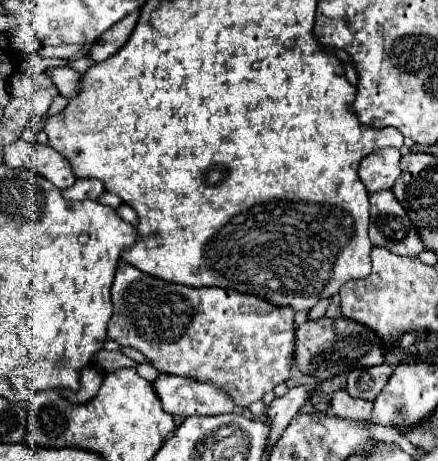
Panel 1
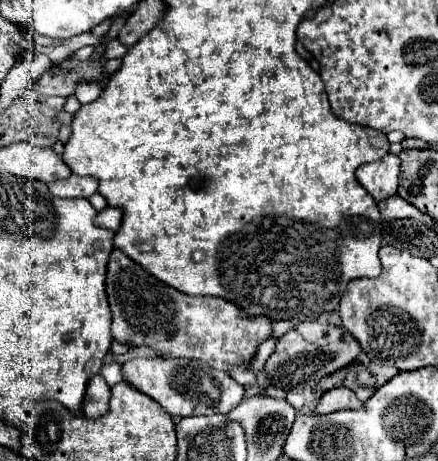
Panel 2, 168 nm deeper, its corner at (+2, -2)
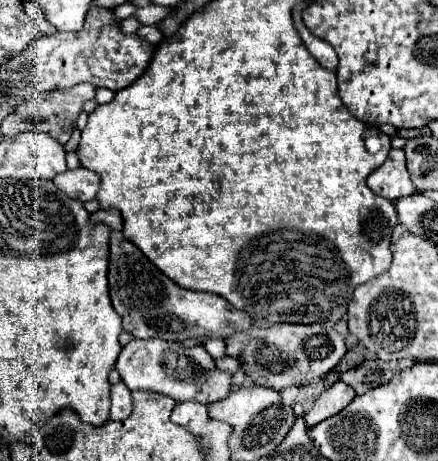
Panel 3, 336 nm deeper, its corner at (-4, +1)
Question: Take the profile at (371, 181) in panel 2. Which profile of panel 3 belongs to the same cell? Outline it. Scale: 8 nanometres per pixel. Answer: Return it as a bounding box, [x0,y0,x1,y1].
[366,148,416,202]

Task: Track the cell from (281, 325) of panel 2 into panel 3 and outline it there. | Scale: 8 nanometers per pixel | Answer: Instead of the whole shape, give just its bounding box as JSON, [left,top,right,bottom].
[215,356,242,374]

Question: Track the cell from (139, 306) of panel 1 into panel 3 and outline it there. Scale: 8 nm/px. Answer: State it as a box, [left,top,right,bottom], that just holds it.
[108,232,252,342]

